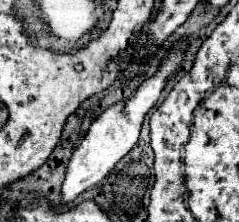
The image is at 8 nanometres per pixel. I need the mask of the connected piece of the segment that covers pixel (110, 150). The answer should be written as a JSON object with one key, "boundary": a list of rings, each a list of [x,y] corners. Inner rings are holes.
{"boundary":[[[179,42],[179,44],[175,46],[175,50],[169,52],[167,58],[161,62],[159,72],[157,72],[153,78],[147,78],[147,80],[135,90],[133,98],[129,98],[129,100],[121,106],[121,110],[119,110],[119,104],[115,104],[115,106],[107,108],[107,110],[91,124],[89,132],[85,134],[83,142],[75,148],[75,152],[73,152],[69,164],[67,164],[67,174],[65,174],[65,180],[63,180],[63,186],[61,186],[61,204],[73,202],[81,192],[97,186],[97,184],[113,170],[113,166],[137,144],[143,118],[145,118],[145,114],[149,112],[149,108],[155,106],[155,102],[159,100],[161,90],[163,90],[165,84],[167,84],[167,78],[181,68],[181,60],[183,60],[185,48],[187,48],[187,44],[185,44],[185,42]]]}

